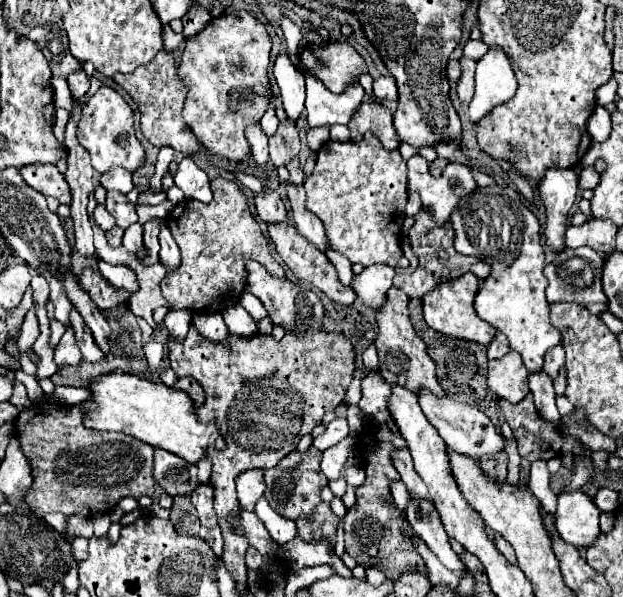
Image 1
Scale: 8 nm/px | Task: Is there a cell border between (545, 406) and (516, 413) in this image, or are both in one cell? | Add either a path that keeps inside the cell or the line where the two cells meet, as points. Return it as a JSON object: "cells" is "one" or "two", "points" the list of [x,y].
{"cells":"two","points":[[530,393],[533,395],[534,405],[539,416],[543,420],[549,421],[558,429],[563,430]]}

